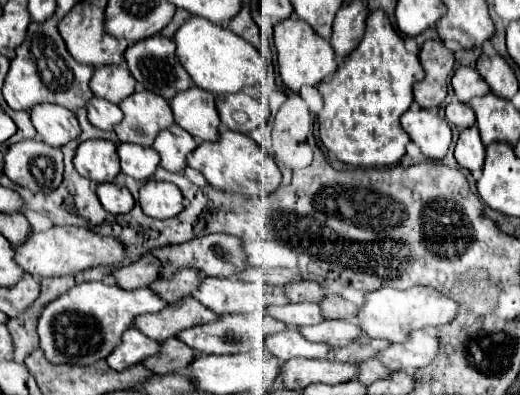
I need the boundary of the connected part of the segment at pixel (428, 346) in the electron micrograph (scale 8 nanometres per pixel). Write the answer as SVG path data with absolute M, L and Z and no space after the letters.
M417 330L411 334L409 342L391 344L387 350L379 352L377 360L381 360L389 370L405 370L413 372L421 366L427 366L437 356L439 338L427 330Z

